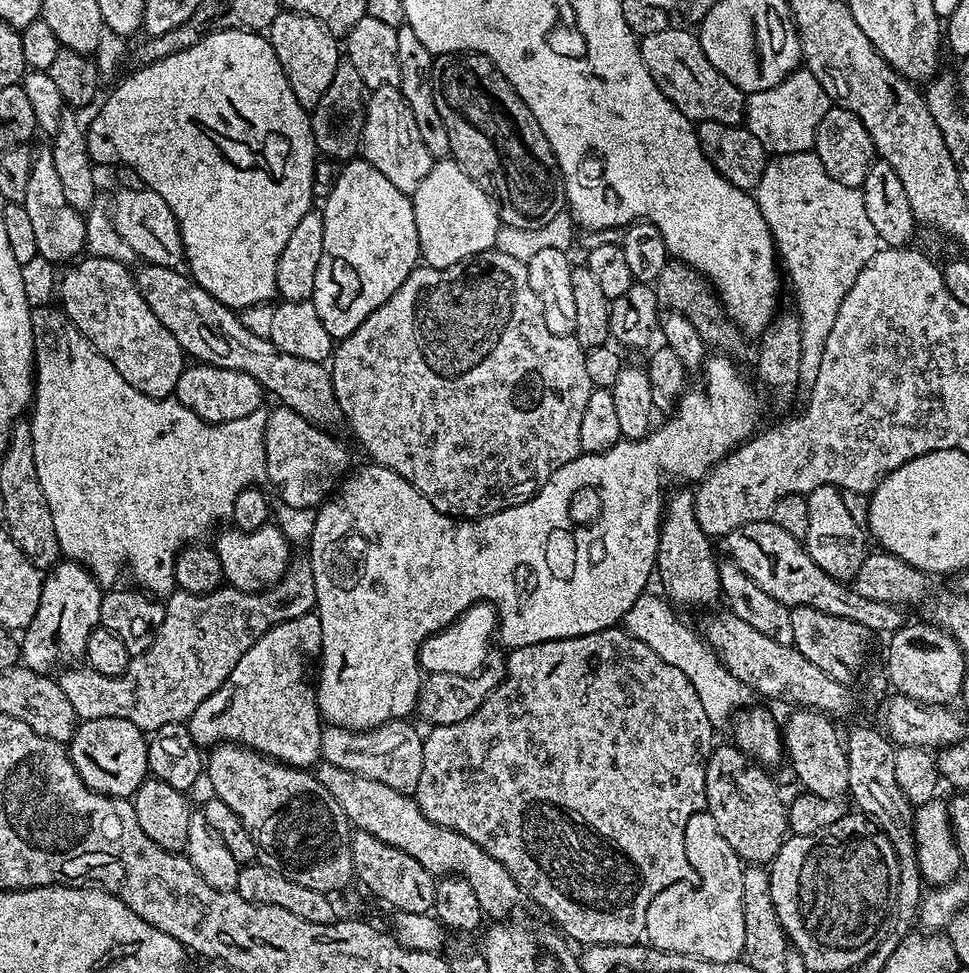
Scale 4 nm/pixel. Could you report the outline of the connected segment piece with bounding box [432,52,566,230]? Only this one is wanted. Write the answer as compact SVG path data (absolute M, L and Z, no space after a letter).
M474 52L436 56L432 66L432 93L438 114L442 114L442 122L446 122L446 130L450 134L451 155L464 173L476 180L492 197L498 205L501 221L507 227L538 230L538 226L546 226L546 222L565 211L564 181L556 164L556 155L532 111L524 105L520 95L491 60Z

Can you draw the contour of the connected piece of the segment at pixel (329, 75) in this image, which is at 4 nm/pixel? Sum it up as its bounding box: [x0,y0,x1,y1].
[270,10,342,106]

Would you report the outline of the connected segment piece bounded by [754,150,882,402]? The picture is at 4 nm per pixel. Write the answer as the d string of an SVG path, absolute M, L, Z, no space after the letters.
M815 151L786 153L769 159L762 174L762 182L758 182L754 195L756 205L762 210L762 218L766 218L766 226L776 244L779 259L786 272L788 267L788 272L792 275L792 286L796 290L796 302L800 306L800 328L803 330L802 367L798 370L796 396L806 402L814 390L814 382L818 382L818 368L822 366L826 340L830 338L843 299L850 294L854 282L858 282L858 274L862 274L865 266L880 251L882 241L874 230L874 222L870 222L870 214L866 214L863 191L830 178L826 166L822 166Z

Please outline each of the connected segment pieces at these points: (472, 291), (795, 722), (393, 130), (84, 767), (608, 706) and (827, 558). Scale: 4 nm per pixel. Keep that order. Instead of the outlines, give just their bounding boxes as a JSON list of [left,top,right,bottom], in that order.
[[330,250,593,518],[782,710,850,800],[362,87,434,194],[68,718,149,799],[414,626,714,946],[806,484,870,582]]

